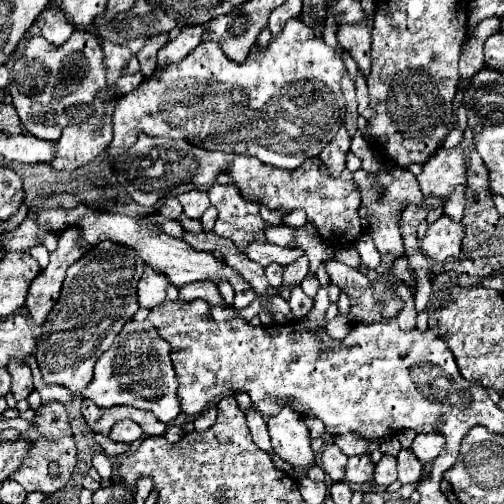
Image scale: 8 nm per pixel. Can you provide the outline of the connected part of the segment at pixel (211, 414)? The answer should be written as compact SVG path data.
M208 408L208 412L202 412L200 416L196 416L194 420L194 426L196 426L196 432L206 432L208 428L212 428L212 424L216 422L216 408Z

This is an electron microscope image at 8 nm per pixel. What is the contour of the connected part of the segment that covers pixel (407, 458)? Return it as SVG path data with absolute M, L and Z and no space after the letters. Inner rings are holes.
M400 450L398 458L398 480L400 484L412 484L418 480L420 472L422 472L422 464L416 460L416 456L412 456L410 450Z

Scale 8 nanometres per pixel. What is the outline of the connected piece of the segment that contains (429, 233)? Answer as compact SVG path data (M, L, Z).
M442 214L434 224L428 226L422 238L422 252L434 262L444 262L446 258L458 258L464 240L464 224L452 222L450 216Z

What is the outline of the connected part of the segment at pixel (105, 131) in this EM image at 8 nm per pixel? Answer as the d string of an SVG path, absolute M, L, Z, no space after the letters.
M98 98L94 100L96 114L92 114L84 126L66 128L62 138L58 140L56 158L52 166L56 170L76 170L98 156L112 140L112 104L102 104Z

